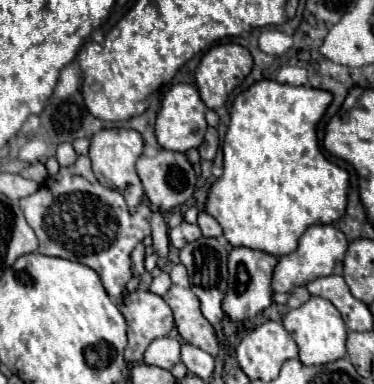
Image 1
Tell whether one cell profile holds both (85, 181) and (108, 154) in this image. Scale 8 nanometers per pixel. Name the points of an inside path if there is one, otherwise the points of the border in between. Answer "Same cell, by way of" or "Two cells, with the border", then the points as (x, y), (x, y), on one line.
Two cells, with the border (88, 156), (91, 159), (93, 173), (99, 183), (109, 189), (117, 189), (124, 196), (131, 212), (134, 212), (136, 207), (145, 200)

